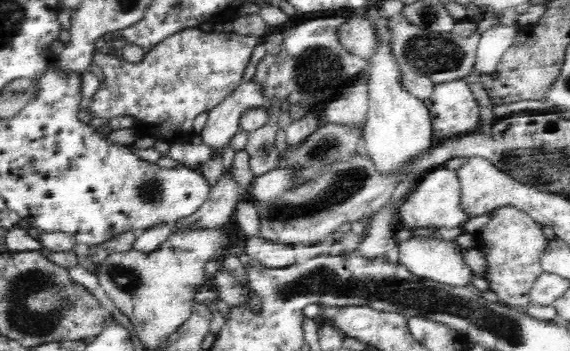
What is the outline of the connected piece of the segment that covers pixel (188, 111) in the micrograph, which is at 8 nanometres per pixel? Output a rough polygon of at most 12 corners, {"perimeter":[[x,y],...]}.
{"perimeter":[[186,28],[139,63],[93,54],[93,119],[191,143],[262,39]]}

